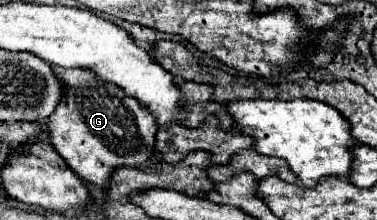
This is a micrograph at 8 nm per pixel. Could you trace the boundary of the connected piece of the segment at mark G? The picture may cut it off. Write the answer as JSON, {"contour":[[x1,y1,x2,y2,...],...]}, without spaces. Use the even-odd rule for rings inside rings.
{"contour":[[52,66,56,78,64,82,62,86,62,100,54,108,54,112,48,116,48,134,54,150,66,160,66,164,74,170,76,176,82,180,88,180,100,188,106,188,110,184,110,174,116,166,150,166,156,164,154,156,154,142,156,142,156,132,158,132,158,122,146,106,142,106,138,100,122,92,116,84,104,82,98,78,92,70,66,70]]}

